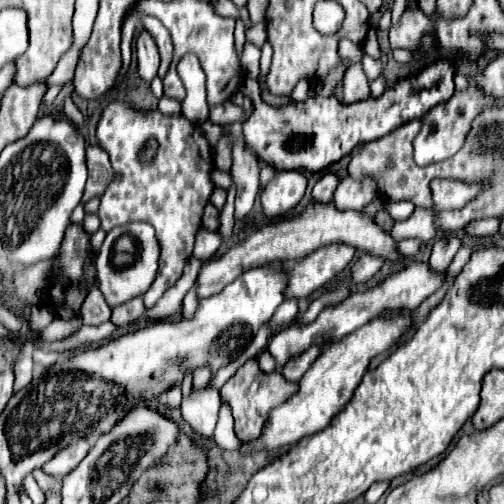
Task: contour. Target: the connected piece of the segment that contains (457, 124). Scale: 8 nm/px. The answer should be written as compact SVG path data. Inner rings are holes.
M468 90L468 92L456 92L448 102L438 104L436 108L432 108L422 118L424 128L420 130L420 134L414 140L414 162L418 166L428 166L428 164L442 162L442 160L448 160L450 156L454 156L466 140L466 134L470 130L470 122L474 120L474 116L484 106L488 106L488 98L482 92Z

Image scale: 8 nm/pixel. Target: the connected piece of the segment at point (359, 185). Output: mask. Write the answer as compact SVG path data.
M350 176L342 178L340 186L334 192L334 204L338 210L356 210L360 212L376 198L376 182L372 184L370 178L354 180Z

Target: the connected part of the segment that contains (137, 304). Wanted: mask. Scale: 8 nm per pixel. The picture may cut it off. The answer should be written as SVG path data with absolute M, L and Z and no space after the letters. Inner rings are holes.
M134 298L134 300L128 300L128 302L120 304L120 306L116 306L116 308L112 310L110 322L120 328L120 326L126 326L126 324L138 320L144 312L146 312L146 308L144 308L142 298Z

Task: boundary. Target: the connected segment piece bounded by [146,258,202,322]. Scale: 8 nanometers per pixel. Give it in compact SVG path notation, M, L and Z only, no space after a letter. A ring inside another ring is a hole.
M190 258L188 264L184 266L184 272L180 276L180 280L168 288L168 292L164 292L164 296L156 302L154 308L150 308L146 312L146 316L150 320L164 320L167 322L176 322L181 318L182 298L186 296L186 292L194 286L196 276L200 272L202 262L198 258Z

